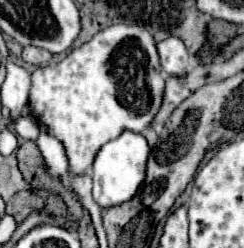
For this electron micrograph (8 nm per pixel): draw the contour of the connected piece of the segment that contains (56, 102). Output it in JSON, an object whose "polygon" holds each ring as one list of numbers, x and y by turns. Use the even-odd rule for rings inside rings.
{"polygon":[[120,23,102,29,88,43,84,43,78,49,72,49,60,63,38,67,32,73,30,107,34,111,36,121,44,123,50,129,50,133,64,143,70,161,70,173,78,175,88,169,88,165,94,161,96,151,104,143,116,139,124,129,136,133,144,131,162,103,162,91,164,79,160,75,154,37,140,25]]}

